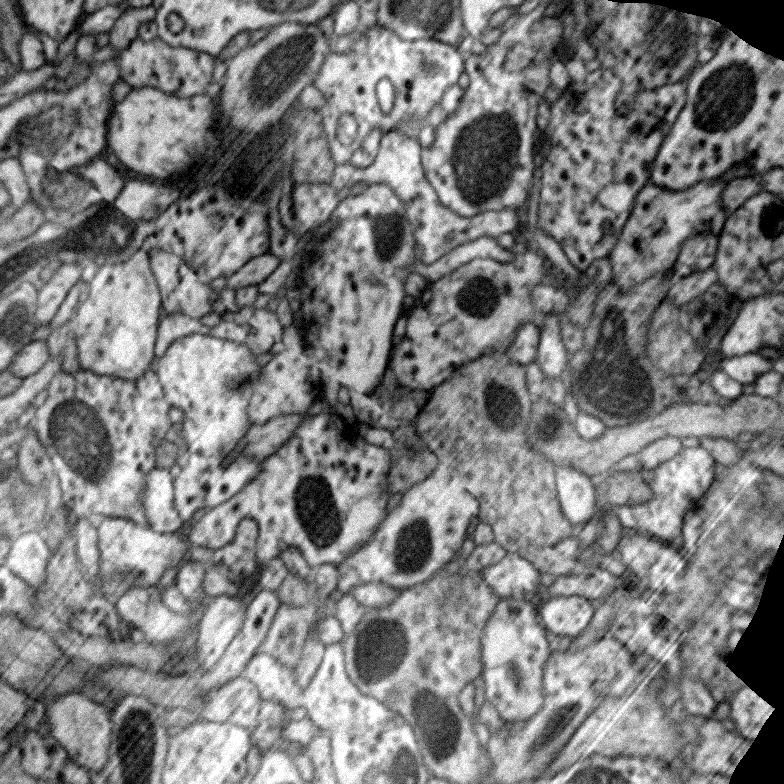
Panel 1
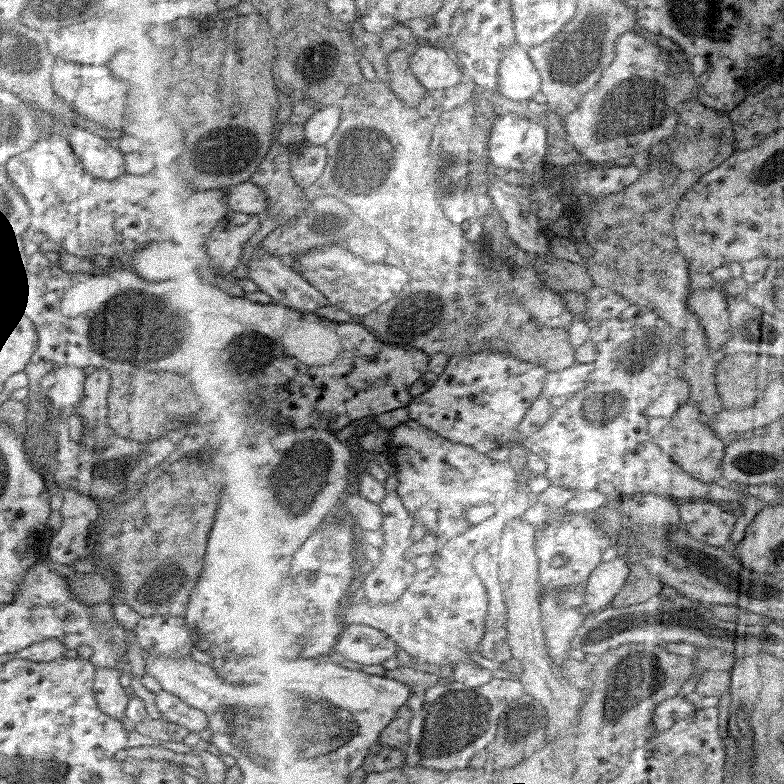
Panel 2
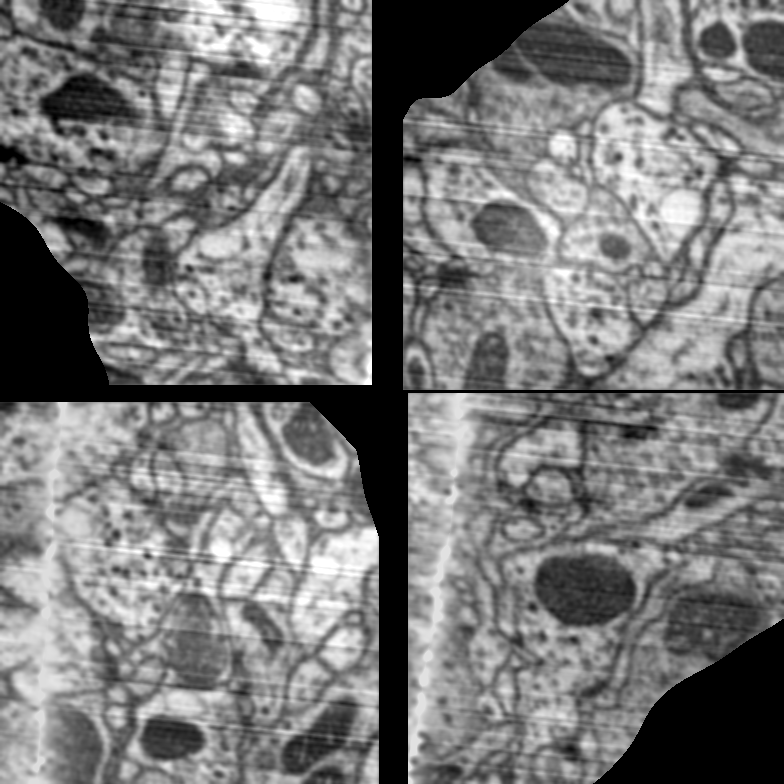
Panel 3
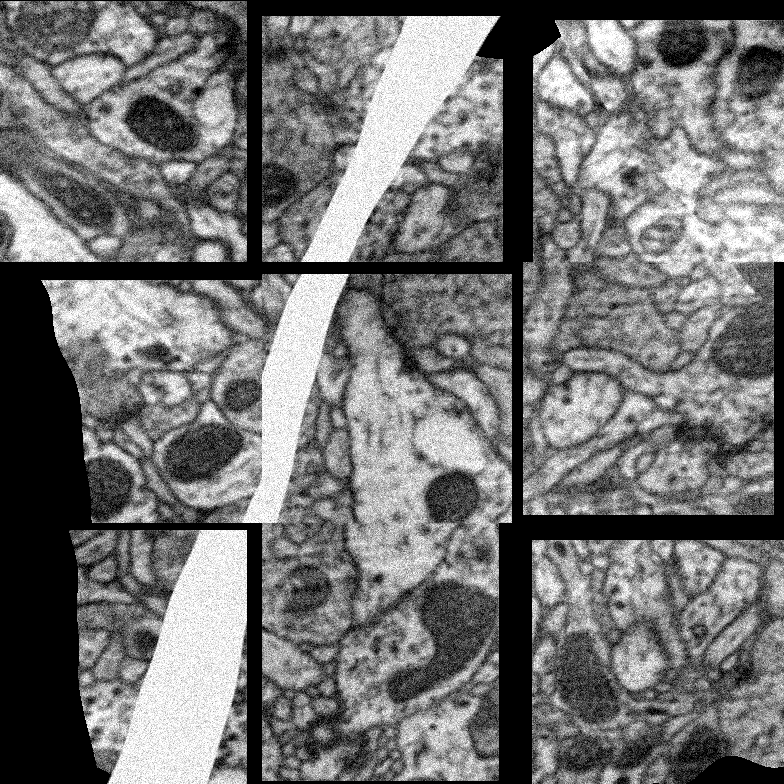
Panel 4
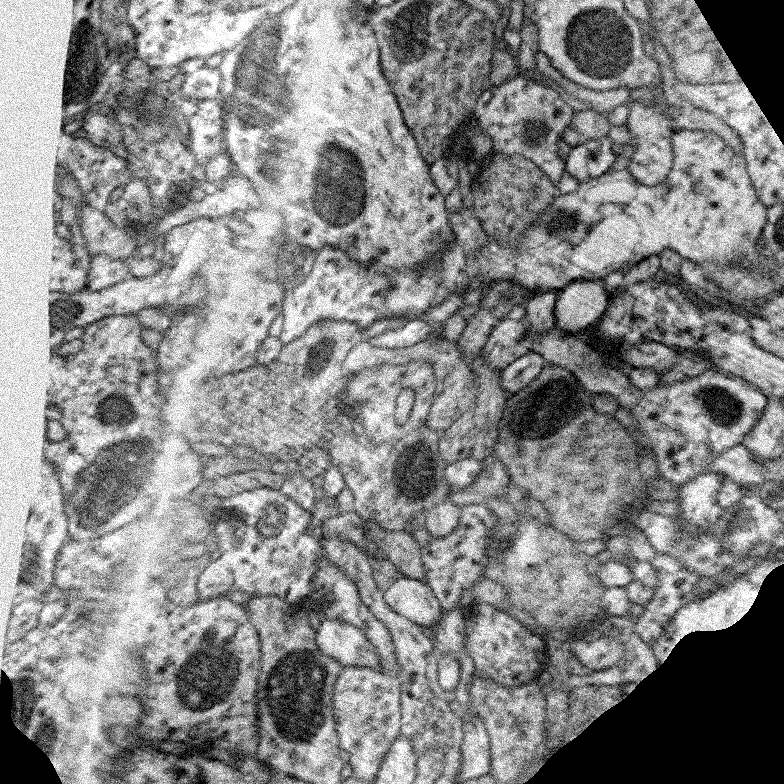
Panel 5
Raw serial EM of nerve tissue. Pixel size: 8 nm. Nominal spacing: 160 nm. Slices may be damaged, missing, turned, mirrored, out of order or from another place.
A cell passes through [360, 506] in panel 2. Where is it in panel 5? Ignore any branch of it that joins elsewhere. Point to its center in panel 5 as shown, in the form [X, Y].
[237, 194]

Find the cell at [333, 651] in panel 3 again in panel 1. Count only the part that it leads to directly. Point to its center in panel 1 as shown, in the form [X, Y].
[753, 711]

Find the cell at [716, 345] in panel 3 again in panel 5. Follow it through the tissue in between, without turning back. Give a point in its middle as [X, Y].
[365, 183]

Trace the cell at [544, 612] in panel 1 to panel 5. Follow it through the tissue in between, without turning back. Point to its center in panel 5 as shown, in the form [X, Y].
[349, 646]

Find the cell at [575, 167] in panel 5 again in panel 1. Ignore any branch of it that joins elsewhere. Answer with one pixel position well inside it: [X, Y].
[420, 71]

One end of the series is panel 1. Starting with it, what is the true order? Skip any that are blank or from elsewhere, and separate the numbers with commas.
1, 2, 5, 4, 3

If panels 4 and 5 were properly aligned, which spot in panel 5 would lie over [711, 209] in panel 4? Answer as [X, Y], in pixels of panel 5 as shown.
[201, 545]

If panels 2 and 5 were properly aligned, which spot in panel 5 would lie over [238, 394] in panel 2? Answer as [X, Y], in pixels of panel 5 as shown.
[427, 215]

